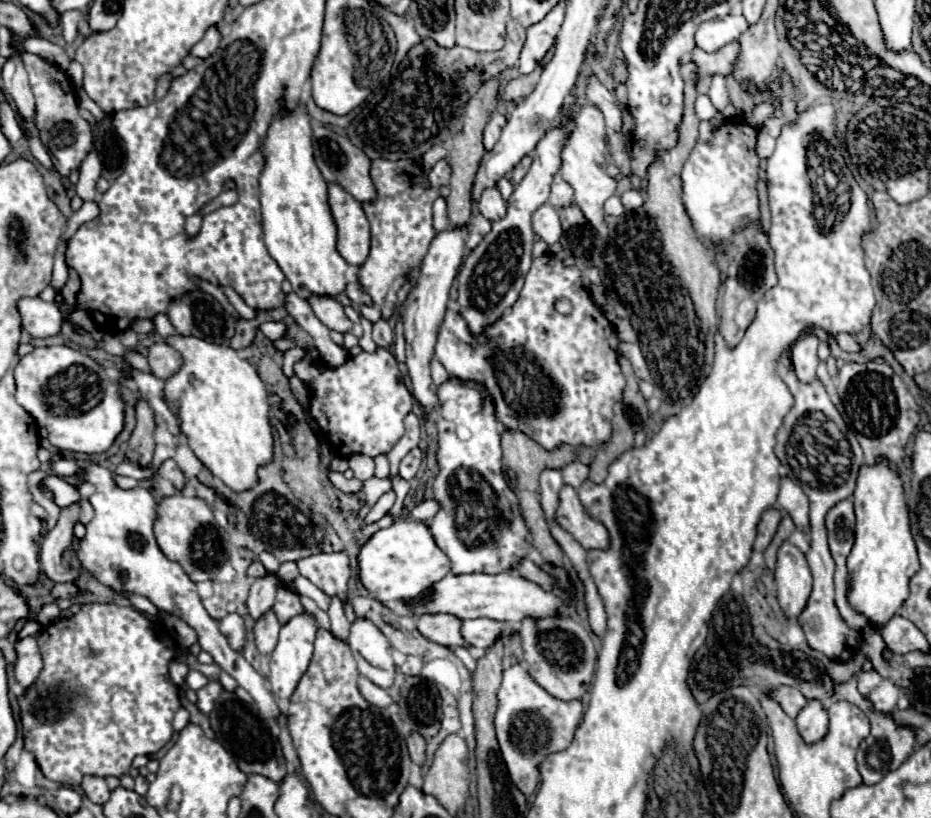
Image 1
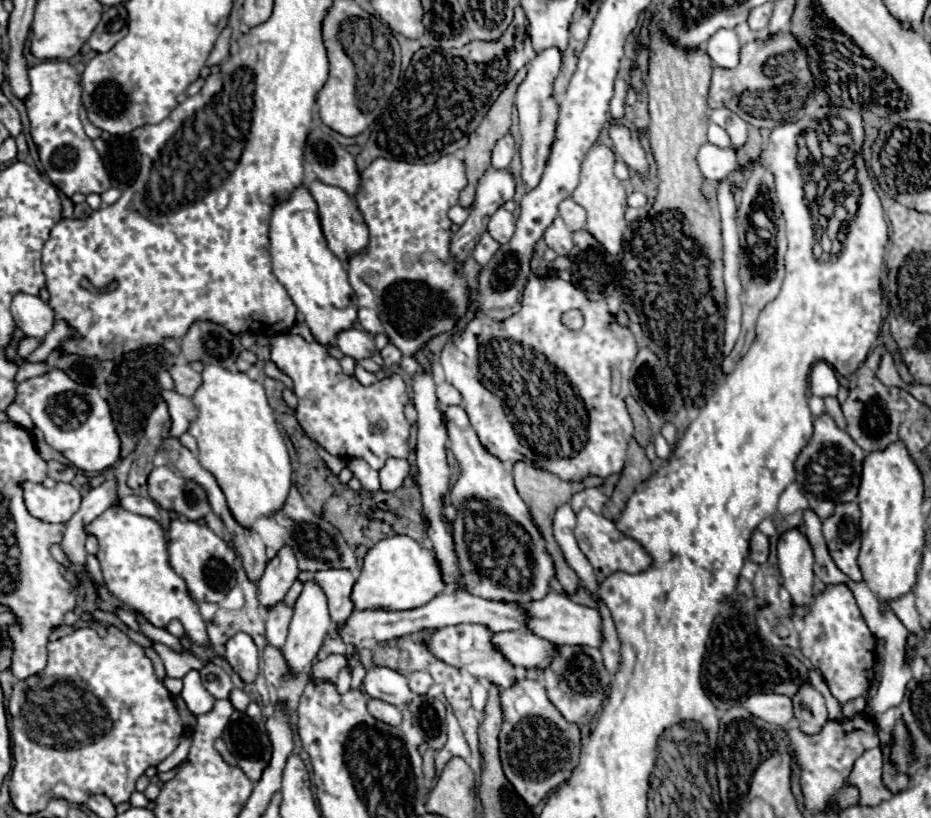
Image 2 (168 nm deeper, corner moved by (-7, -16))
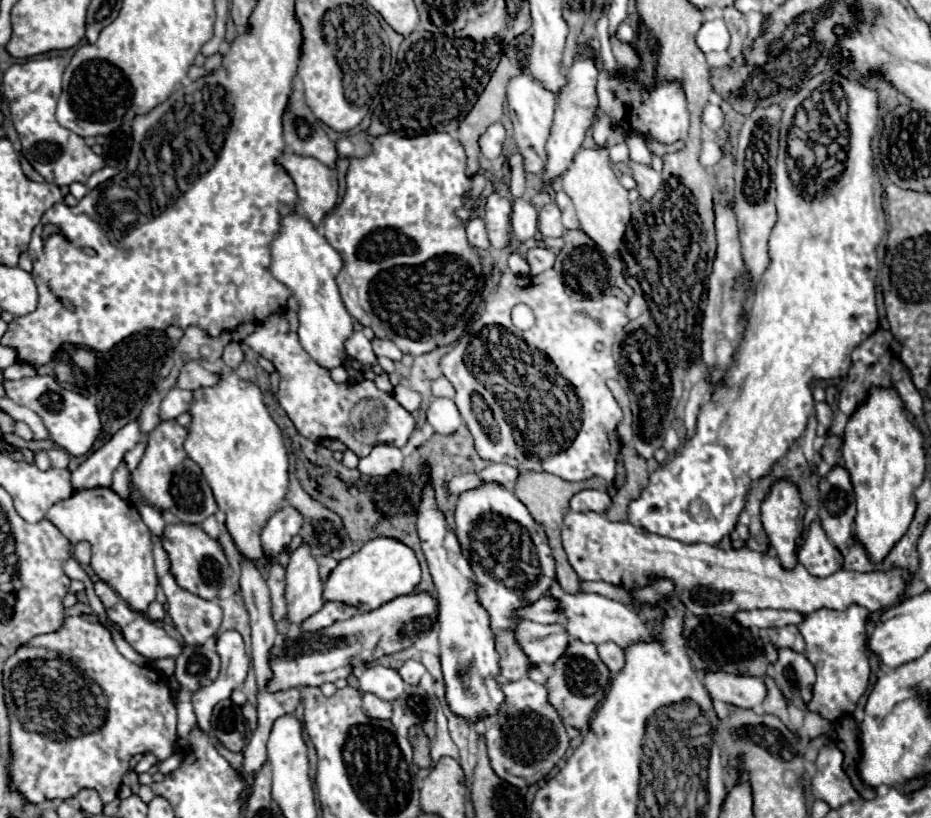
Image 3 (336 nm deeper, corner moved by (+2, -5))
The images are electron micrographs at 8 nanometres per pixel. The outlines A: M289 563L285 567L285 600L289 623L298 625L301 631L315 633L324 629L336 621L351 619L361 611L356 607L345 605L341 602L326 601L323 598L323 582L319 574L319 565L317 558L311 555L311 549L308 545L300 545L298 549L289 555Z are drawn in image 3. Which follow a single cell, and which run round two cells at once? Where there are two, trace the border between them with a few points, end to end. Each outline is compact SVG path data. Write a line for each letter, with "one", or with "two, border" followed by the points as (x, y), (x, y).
A: two, border (325, 600), (322, 606), (299, 626)

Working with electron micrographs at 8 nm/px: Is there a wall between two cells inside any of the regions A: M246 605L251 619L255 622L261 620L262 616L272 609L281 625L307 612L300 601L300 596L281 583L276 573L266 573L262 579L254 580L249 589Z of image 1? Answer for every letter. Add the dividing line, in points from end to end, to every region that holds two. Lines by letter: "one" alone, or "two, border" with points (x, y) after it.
A: two, border (281, 583), (275, 586), (272, 608)

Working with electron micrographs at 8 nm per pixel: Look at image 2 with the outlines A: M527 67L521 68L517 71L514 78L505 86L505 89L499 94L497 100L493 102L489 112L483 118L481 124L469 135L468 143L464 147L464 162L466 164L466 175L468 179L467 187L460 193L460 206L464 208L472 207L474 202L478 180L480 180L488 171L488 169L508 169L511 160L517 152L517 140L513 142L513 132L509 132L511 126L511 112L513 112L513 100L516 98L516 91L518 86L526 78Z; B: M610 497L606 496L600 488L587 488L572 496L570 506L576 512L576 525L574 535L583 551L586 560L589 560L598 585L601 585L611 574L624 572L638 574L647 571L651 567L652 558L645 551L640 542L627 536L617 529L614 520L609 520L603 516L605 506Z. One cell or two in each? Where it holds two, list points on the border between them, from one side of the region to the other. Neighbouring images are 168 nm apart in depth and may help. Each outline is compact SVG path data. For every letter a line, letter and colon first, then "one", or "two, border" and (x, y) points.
A: two, border (506, 135), (492, 147), (491, 167)
B: two, border (576, 513), (583, 507), (588, 507), (596, 513), (601, 513)

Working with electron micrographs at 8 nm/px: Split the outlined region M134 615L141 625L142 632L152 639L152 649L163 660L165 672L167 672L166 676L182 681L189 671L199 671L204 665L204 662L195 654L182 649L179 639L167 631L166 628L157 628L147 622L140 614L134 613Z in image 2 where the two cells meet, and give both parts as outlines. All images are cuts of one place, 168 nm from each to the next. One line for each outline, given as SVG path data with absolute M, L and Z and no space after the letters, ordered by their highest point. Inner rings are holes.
M134 613L137 618L137 622L141 625L142 632L150 637L152 640L156 640L156 642L161 642L172 648L172 650L182 650L182 645L179 643L179 639L177 639L173 634L166 630L166 628L157 628L150 624L140 616L138 613Z
M152 640L152 649L157 652L165 665L166 676L182 681L191 670L199 671L204 662L187 650L172 650L166 644Z

